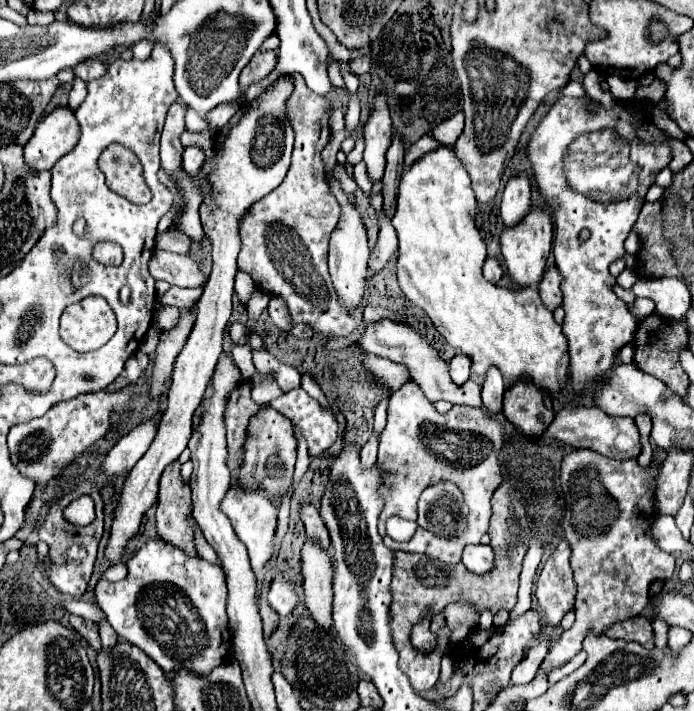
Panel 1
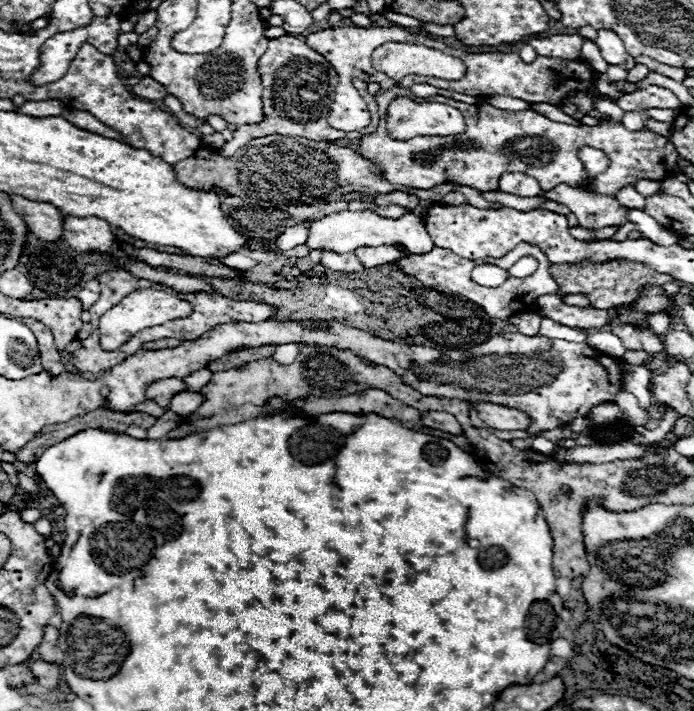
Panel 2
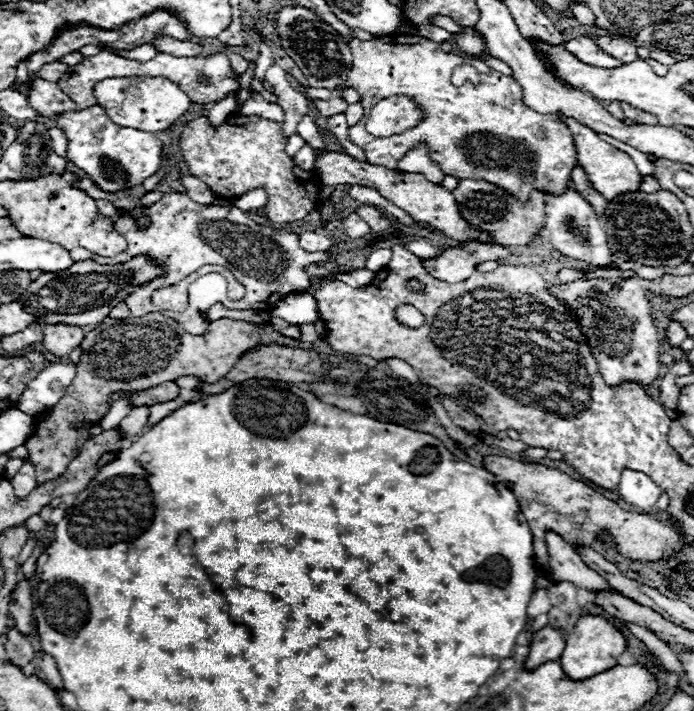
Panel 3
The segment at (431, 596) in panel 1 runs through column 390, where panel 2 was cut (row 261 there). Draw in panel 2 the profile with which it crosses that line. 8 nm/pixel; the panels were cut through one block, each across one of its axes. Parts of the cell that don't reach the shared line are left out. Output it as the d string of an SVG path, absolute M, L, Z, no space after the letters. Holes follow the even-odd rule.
M608 260L604 264L552 264L550 266L550 276L558 282L562 294L584 294L596 308L610 308L610 306L620 306L632 302L636 298L638 290L646 284L662 286L666 282L672 282L672 276L668 274L658 274L652 272L644 264L628 264L626 260Z

